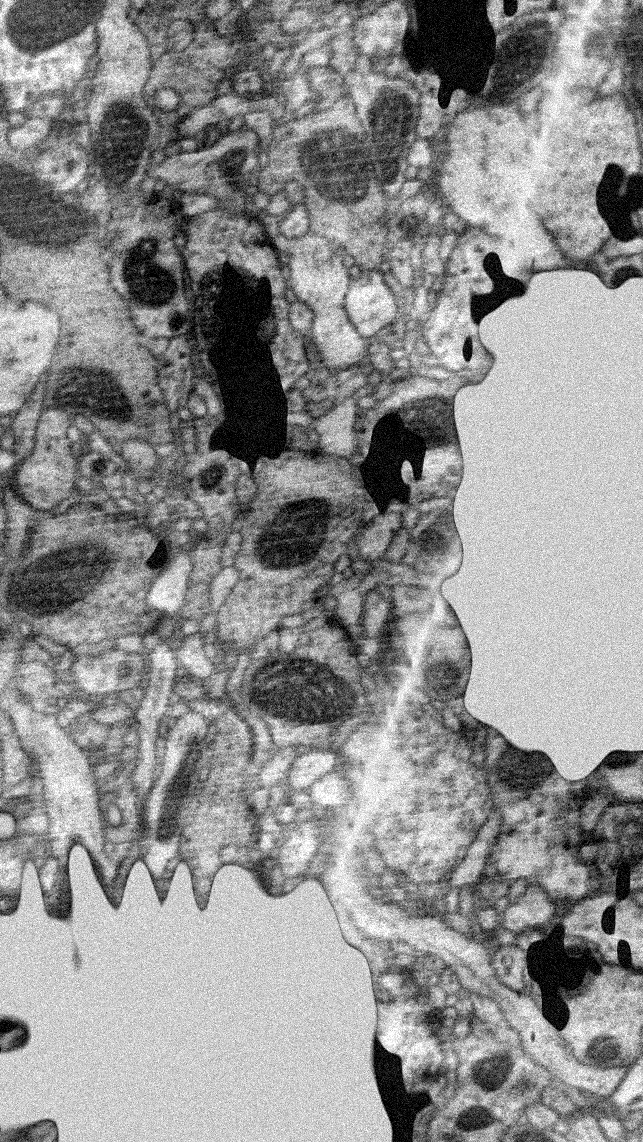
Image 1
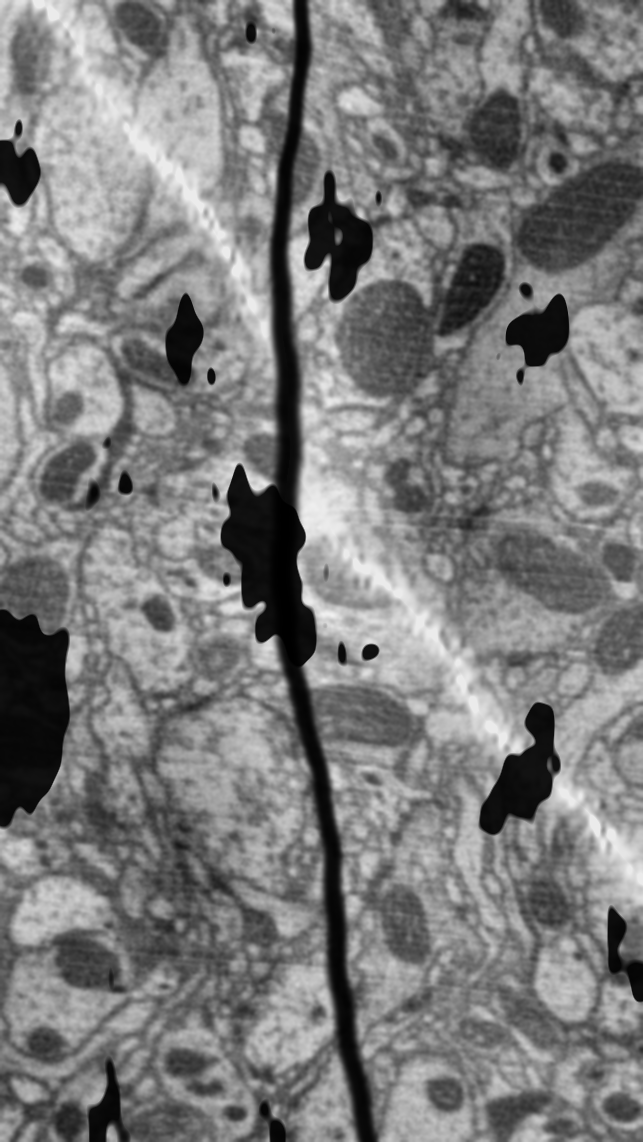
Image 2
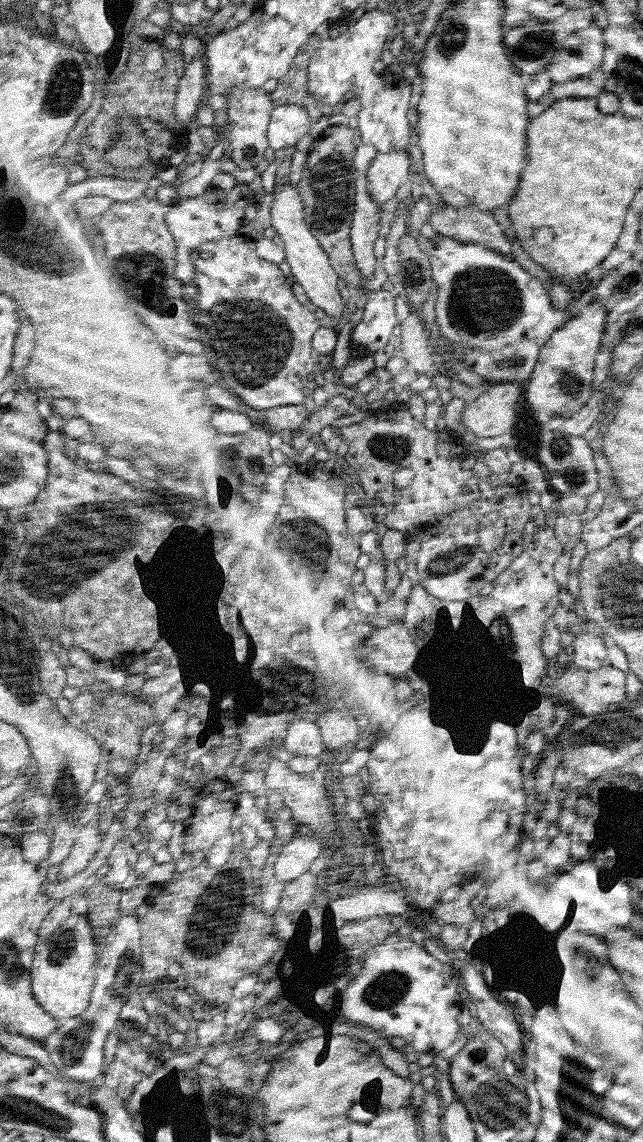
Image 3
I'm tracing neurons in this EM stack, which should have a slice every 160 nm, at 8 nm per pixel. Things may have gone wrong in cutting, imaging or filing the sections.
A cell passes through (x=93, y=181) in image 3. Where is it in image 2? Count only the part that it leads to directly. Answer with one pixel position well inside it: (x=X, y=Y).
(x=481, y=178)

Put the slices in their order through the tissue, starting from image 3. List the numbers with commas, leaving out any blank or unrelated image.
3, 2, 1

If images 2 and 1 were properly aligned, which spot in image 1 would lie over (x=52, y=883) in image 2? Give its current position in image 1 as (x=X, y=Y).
(x=601, y=889)

